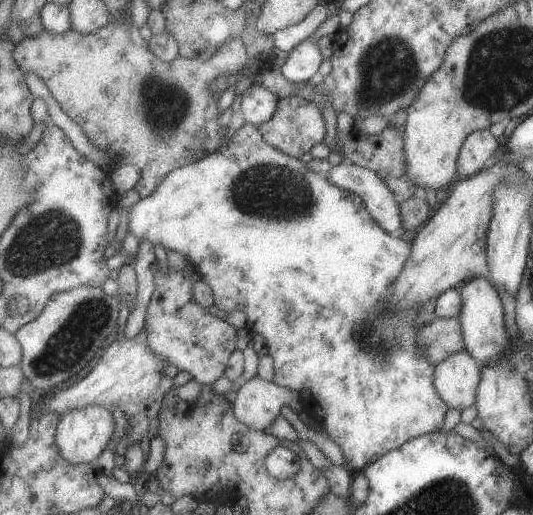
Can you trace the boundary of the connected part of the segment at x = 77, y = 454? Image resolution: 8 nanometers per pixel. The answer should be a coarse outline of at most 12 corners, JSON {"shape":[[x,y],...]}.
{"shape":[[105,406],[70,410],[57,425],[58,450],[90,464],[114,438]]}

